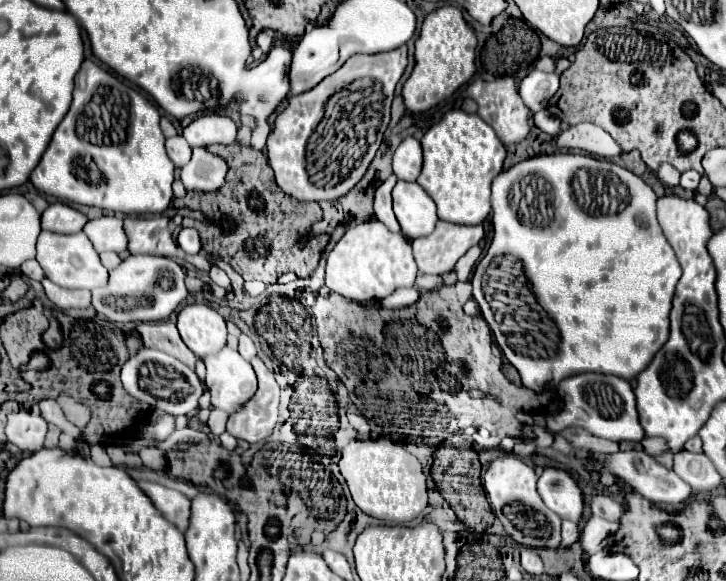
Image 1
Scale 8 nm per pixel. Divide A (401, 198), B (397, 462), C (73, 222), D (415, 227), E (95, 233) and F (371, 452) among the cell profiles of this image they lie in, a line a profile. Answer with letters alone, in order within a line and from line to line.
A D
B F
C
E

